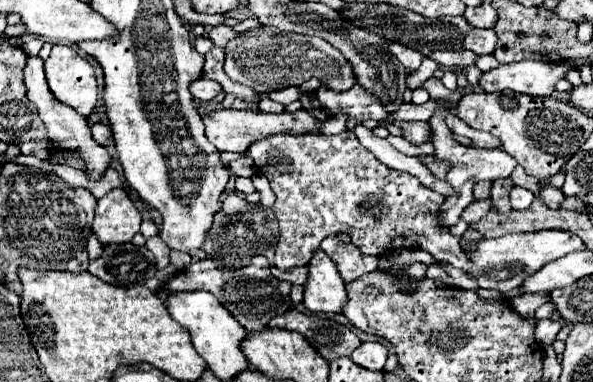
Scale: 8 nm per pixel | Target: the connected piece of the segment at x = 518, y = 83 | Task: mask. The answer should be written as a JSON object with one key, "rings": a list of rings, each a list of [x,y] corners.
{"rings":[[[519,61],[509,65],[499,65],[481,75],[479,87],[485,93],[495,91],[515,91],[533,97],[549,97],[559,79],[565,77],[573,61],[541,63],[541,61]]]}

